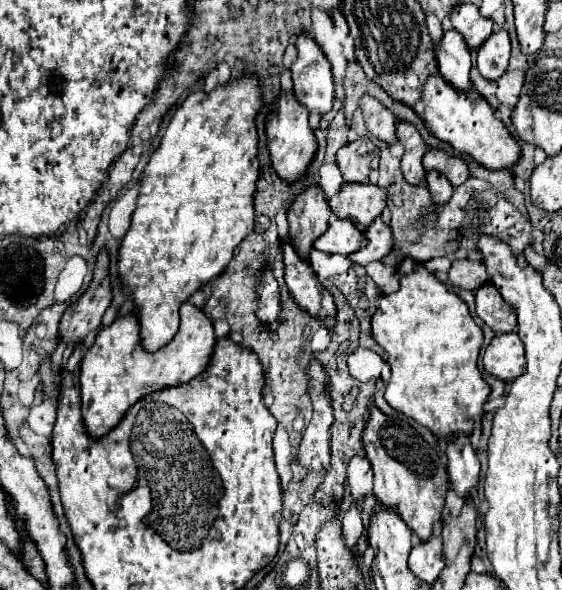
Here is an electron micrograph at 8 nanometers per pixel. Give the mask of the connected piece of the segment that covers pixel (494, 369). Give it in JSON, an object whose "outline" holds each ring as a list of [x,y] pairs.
{"outline":[[[516,332],[496,334],[484,352],[484,370],[504,382],[524,374],[524,346]]]}

